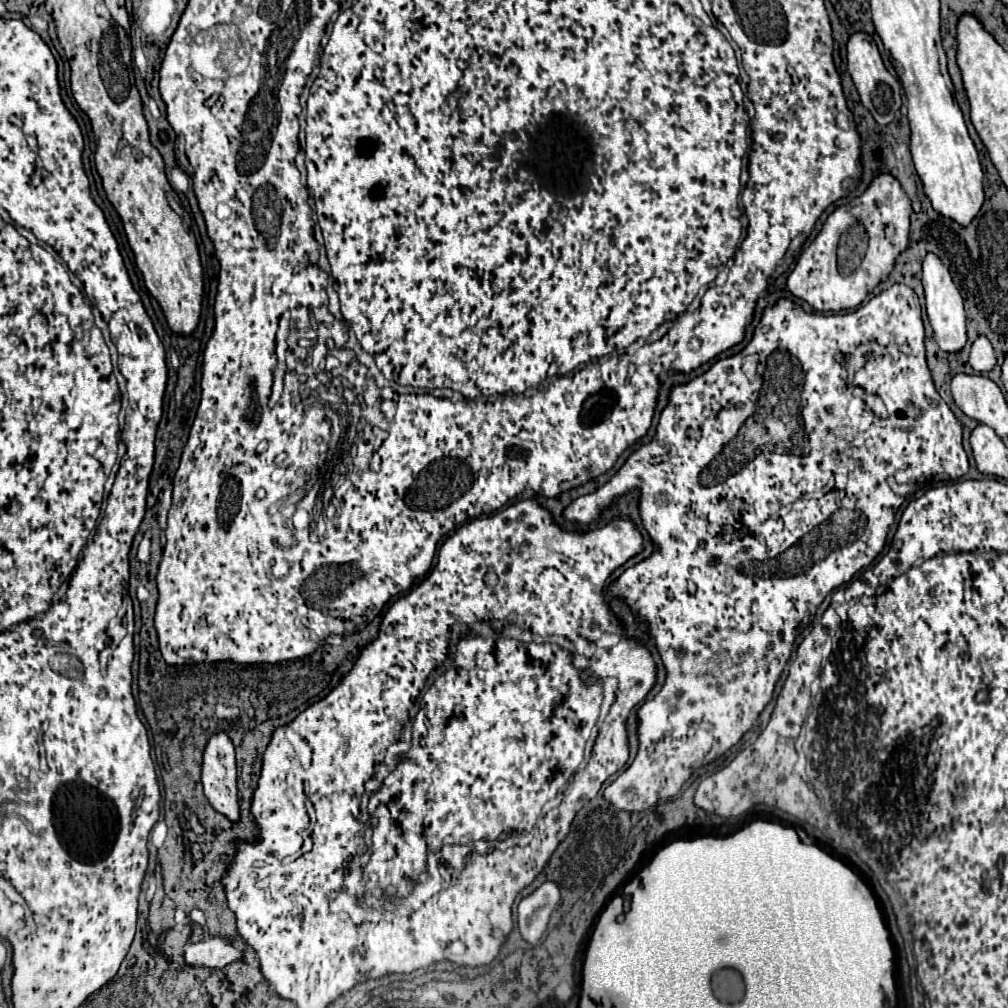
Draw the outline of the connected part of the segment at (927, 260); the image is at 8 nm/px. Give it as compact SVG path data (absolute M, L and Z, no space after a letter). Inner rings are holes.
M933 252L925 254L925 258L923 258L923 288L925 288L929 322L933 326L937 344L945 352L959 352L965 346L965 342L967 342L963 300L961 300L961 294L959 294L957 286L953 284L949 268L945 268L945 264L941 264L941 258L937 254L933 254Z

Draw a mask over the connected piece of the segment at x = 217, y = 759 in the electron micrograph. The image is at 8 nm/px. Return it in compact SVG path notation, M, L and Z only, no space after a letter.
M213 734L207 742L201 780L209 804L233 824L239 822L235 750L227 734Z

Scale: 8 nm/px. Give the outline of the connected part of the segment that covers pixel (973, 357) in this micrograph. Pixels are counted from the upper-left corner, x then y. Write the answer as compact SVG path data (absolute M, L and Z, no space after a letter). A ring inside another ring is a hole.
M977 336L977 340L971 344L969 364L973 366L975 372L987 372L997 364L993 346L989 344L989 340L985 340L985 336Z

